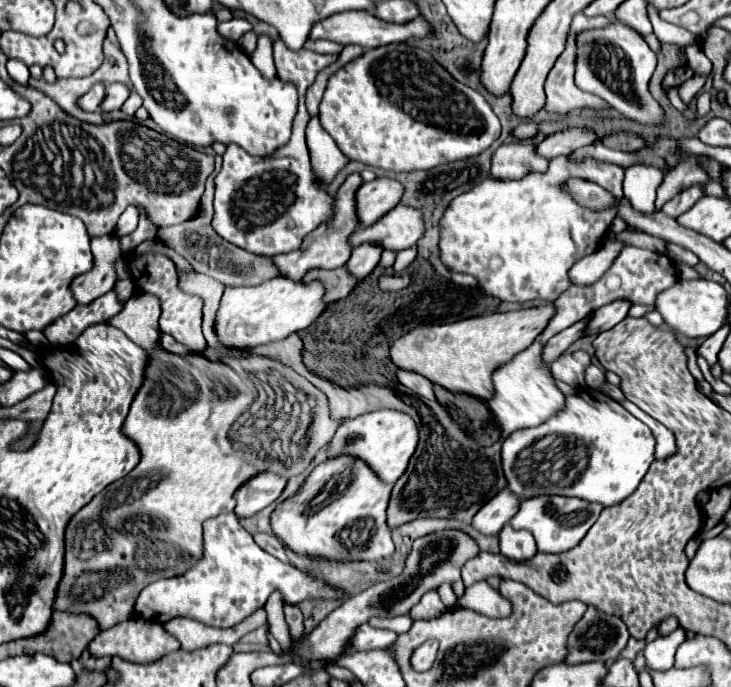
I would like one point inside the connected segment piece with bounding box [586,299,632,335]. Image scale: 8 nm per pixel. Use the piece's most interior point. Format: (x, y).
(605, 317)

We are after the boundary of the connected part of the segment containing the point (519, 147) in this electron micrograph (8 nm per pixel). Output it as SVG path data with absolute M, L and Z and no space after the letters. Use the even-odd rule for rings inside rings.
M532 143L500 145L492 157L492 177L496 179L522 179L528 173L542 173L548 169L548 159L540 157Z

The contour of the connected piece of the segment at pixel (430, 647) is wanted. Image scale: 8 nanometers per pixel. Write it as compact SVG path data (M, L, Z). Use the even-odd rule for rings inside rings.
M428 640L423 643L419 648L415 649L412 654L412 667L414 667L416 671L428 671L437 657L438 648L439 643L436 640Z

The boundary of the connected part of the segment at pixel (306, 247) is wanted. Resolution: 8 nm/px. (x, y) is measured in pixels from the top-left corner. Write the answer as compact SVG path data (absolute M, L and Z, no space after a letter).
M352 173L344 185L340 187L338 195L336 195L336 217L326 223L326 225L320 225L318 229L314 229L308 237L304 237L304 243L300 245L300 249L292 251L292 253L284 253L284 255L276 255L272 257L272 261L278 265L280 273L290 277L290 279L302 279L304 273L312 267L322 267L322 269L336 269L336 267L342 267L346 265L346 261L350 259L350 253L352 253L352 247L348 243L348 235L352 235L352 231L358 229L358 219L356 219L356 191L360 187L362 177L358 173Z

